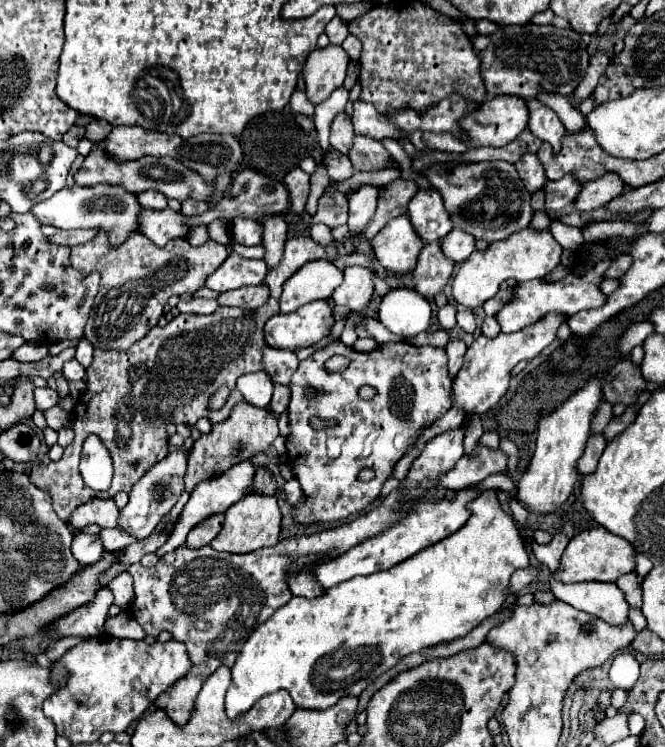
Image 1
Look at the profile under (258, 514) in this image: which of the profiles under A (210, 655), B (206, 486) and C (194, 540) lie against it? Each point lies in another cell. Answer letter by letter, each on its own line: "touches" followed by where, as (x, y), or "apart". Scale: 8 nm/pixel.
A: touches (244, 552)
B: touches (238, 500)
C: touches (219, 531)

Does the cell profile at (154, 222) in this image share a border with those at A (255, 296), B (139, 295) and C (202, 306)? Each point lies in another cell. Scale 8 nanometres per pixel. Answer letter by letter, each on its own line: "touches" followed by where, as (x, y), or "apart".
A: apart
B: touches (155, 243)
C: apart

